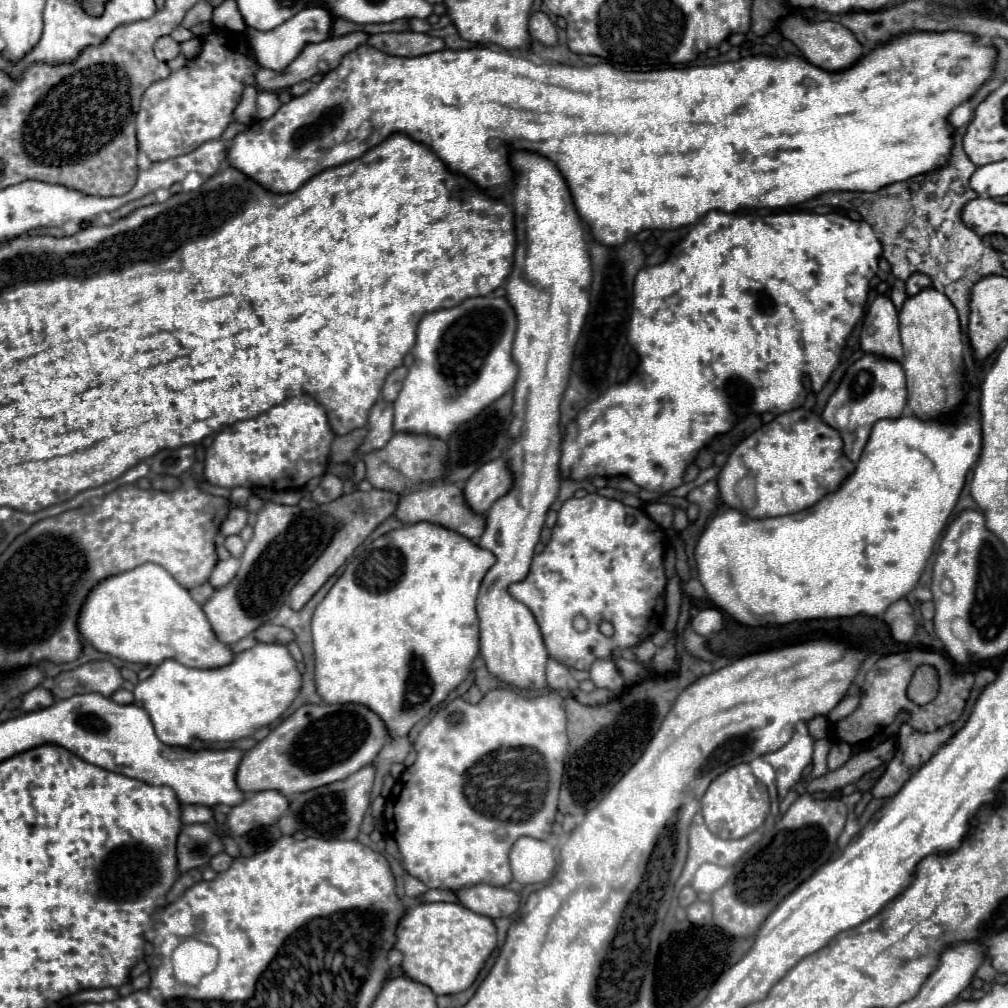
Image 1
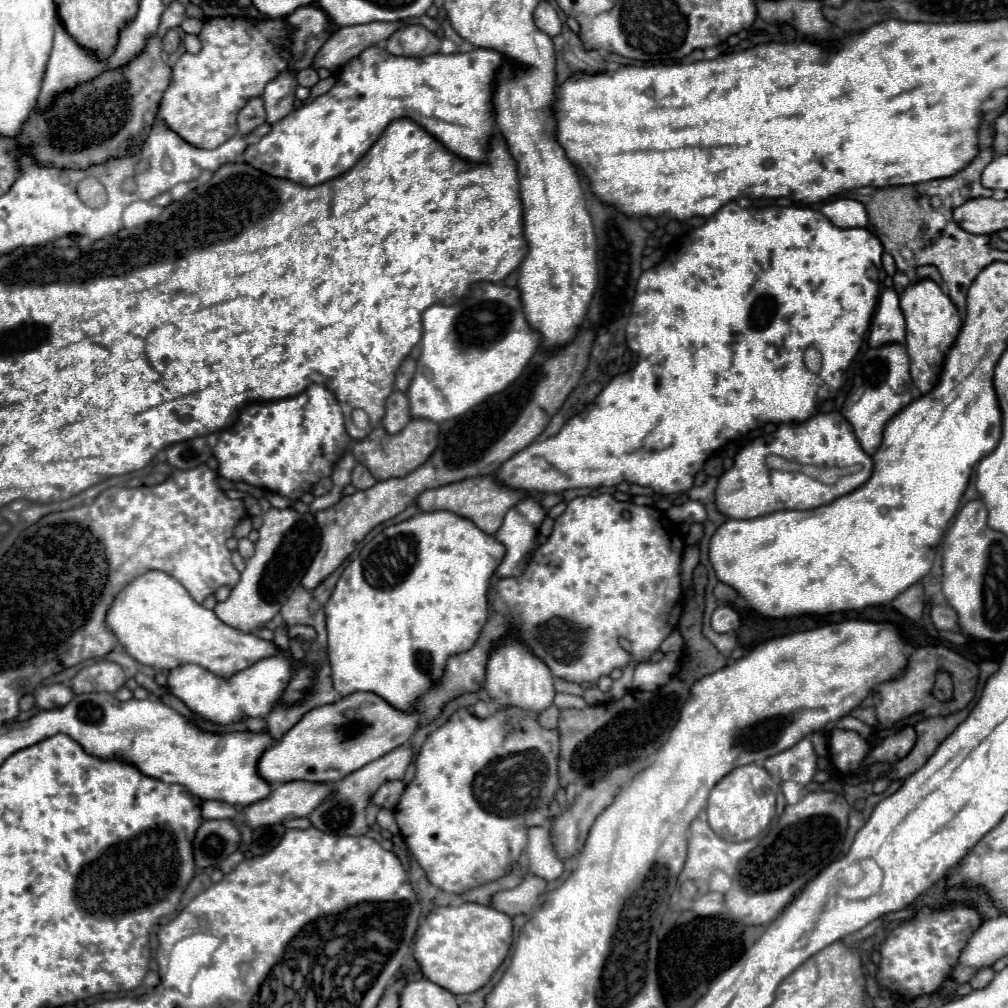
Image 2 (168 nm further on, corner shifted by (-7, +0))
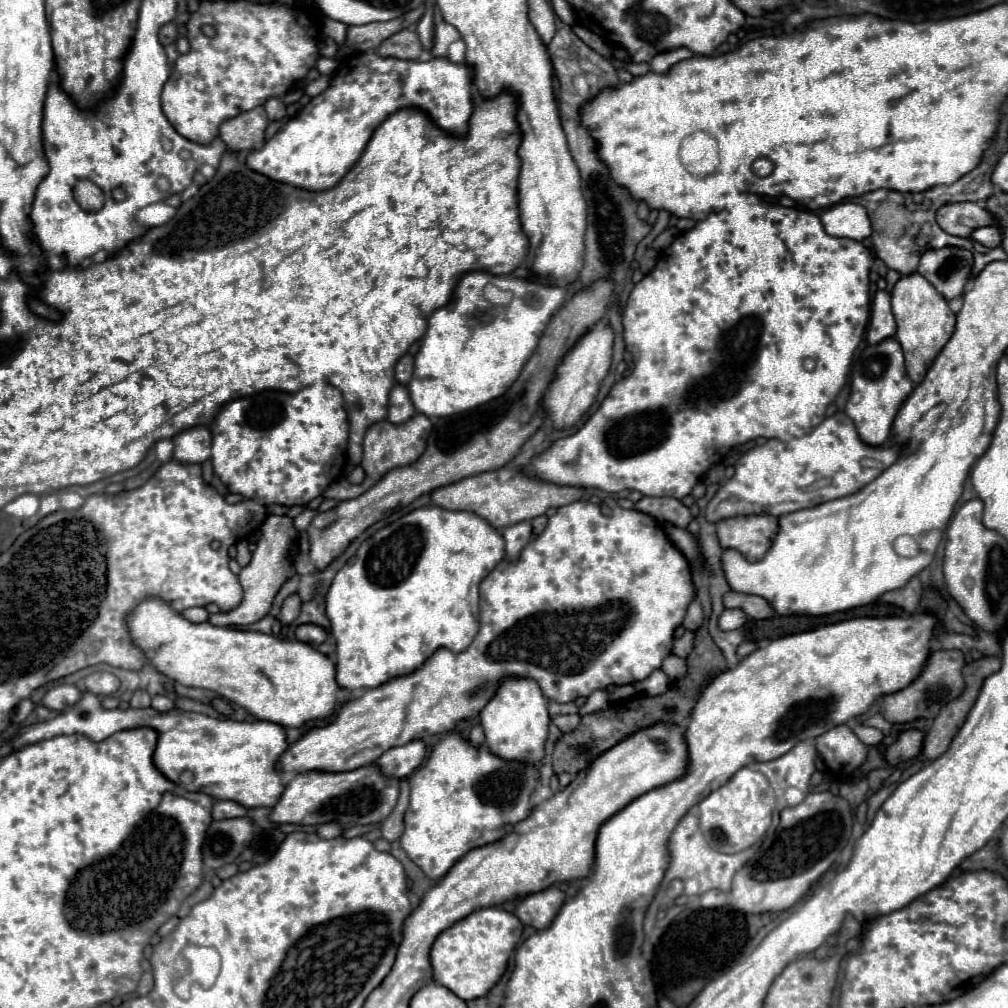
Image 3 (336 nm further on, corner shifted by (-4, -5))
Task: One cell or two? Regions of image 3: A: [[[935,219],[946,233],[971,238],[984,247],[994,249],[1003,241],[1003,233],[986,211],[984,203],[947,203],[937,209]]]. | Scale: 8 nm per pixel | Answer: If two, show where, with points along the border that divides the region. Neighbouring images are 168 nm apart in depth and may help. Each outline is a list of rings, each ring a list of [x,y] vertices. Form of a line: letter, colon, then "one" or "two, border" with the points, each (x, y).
A: two, border (995, 224), (976, 228), (970, 234), (971, 237)

